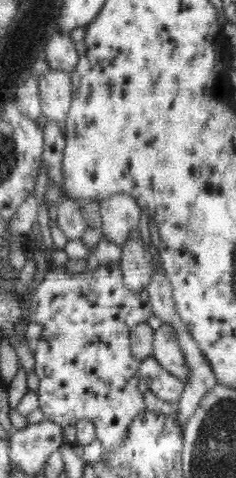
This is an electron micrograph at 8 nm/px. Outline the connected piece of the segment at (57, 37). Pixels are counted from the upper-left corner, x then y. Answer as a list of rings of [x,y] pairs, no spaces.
[[[54,32],[44,52],[51,70],[62,70],[72,76],[81,58],[78,57],[70,36],[69,32]]]

